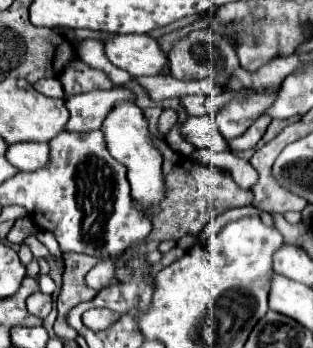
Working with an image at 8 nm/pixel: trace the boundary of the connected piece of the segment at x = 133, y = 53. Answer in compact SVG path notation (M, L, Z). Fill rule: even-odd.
M118 35L106 41L106 55L108 59L120 67L126 69L130 75L140 77L140 75L160 75L168 67L168 57L160 49L160 43L148 35Z

